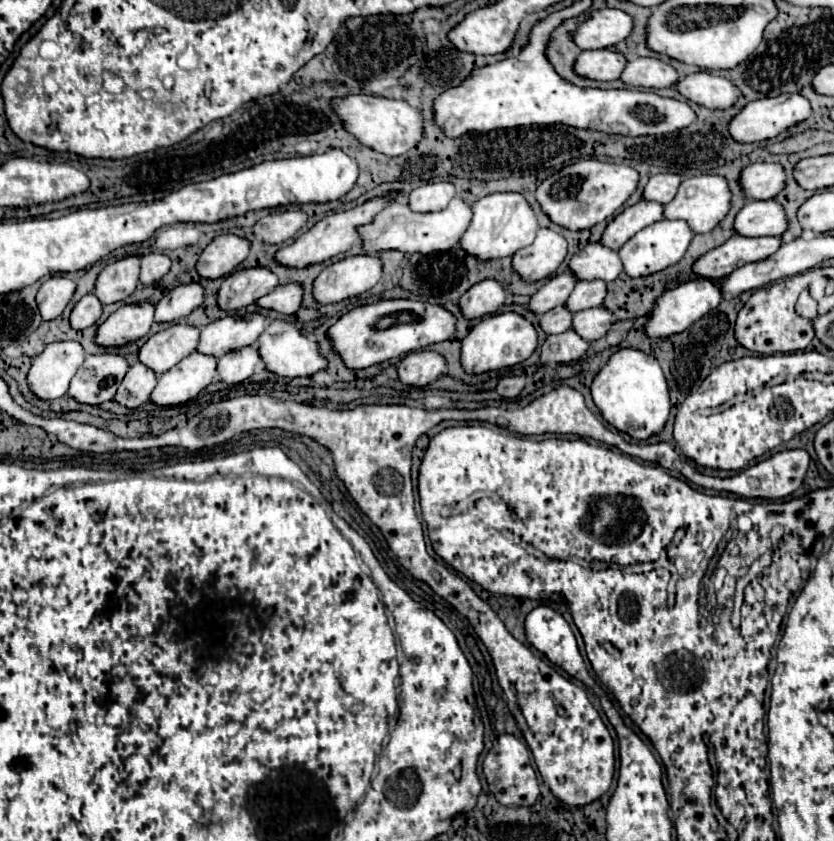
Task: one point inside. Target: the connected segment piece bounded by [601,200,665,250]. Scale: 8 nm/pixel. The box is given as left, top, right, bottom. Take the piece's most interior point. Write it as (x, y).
(627, 224)

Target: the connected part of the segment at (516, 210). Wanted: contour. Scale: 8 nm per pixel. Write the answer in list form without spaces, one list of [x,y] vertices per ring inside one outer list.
[[[495,192],[473,204],[473,220],[461,238],[461,248],[481,260],[513,256],[535,240],[537,230],[537,216],[521,192]]]

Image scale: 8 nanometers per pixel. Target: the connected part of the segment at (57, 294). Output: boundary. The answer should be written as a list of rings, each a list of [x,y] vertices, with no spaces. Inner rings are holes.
[[[59,274],[45,280],[37,292],[37,304],[43,320],[57,318],[71,302],[75,288],[77,288],[77,282],[69,276]]]

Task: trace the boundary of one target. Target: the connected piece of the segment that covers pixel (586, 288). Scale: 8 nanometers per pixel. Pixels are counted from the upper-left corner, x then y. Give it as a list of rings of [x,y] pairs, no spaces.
[[[579,280],[575,290],[571,292],[567,304],[569,310],[575,314],[579,310],[585,308],[593,308],[593,306],[601,306],[603,300],[607,296],[607,284],[603,280]]]

